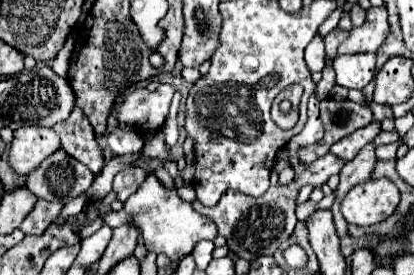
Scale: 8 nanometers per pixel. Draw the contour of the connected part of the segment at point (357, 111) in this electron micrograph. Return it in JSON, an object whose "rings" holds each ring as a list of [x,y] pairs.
{"rings":[[[374,81],[362,91],[366,97],[366,103],[358,105],[350,99],[334,101],[332,97],[322,99],[320,103],[320,119],[324,125],[324,137],[316,141],[314,145],[300,147],[298,159],[302,165],[310,165],[314,159],[322,157],[338,139],[354,133],[360,127],[366,127],[372,121],[372,93],[374,93]]]}

